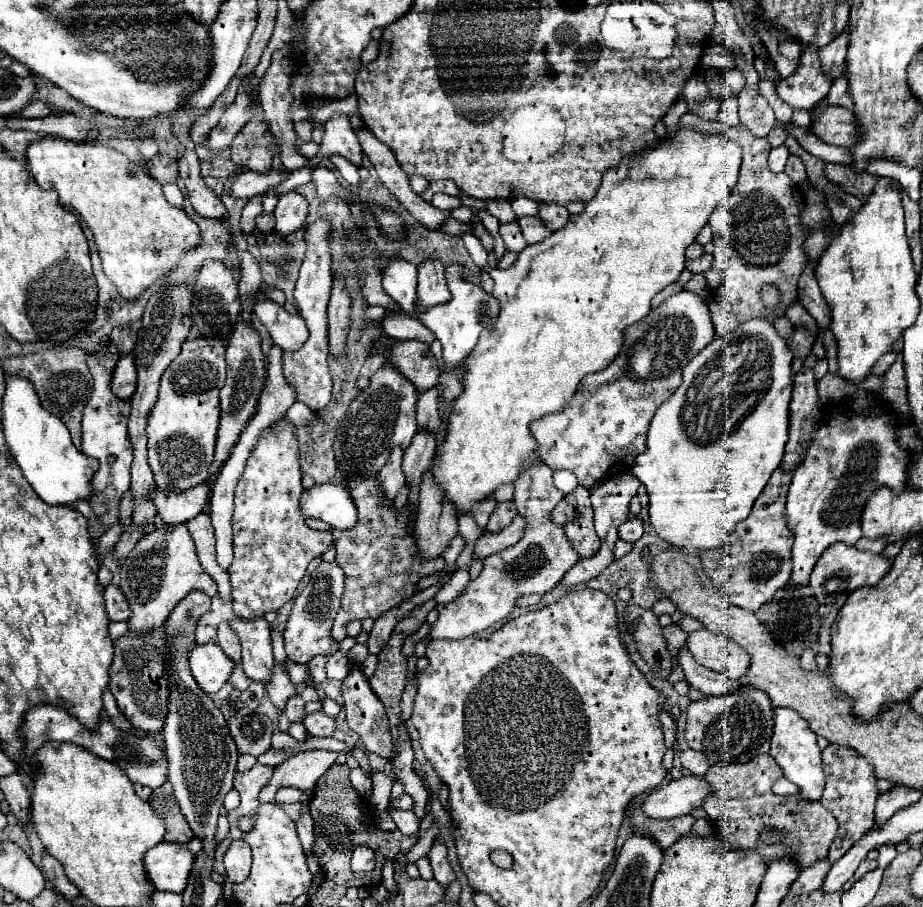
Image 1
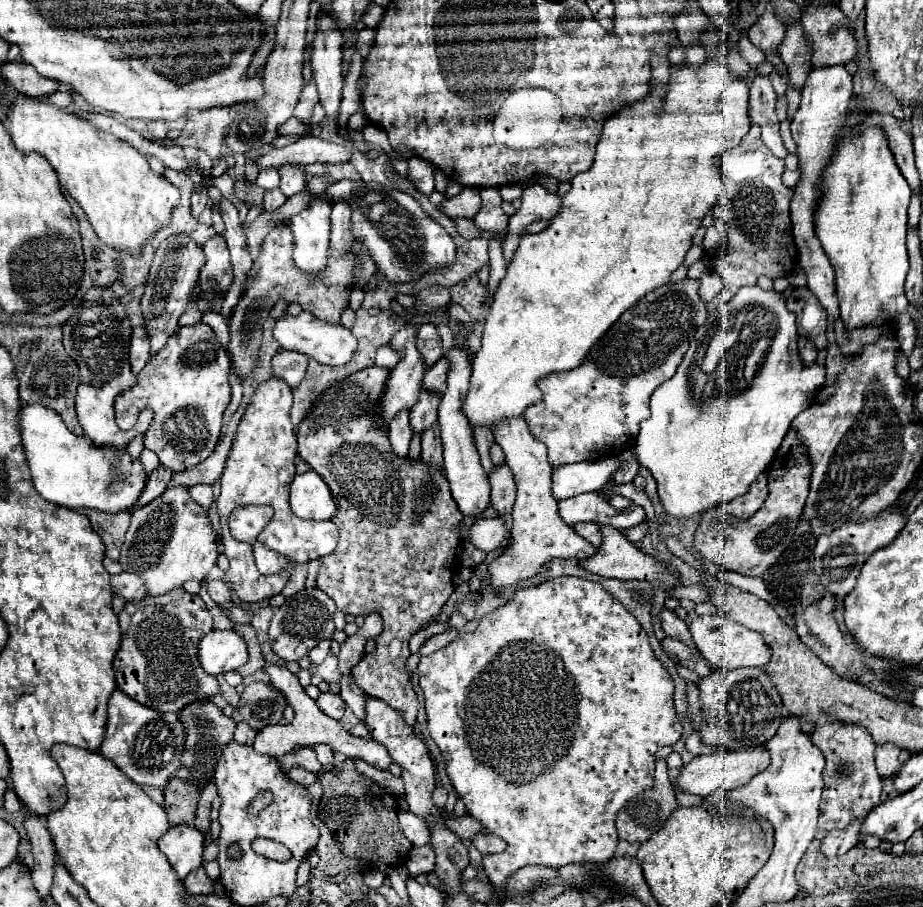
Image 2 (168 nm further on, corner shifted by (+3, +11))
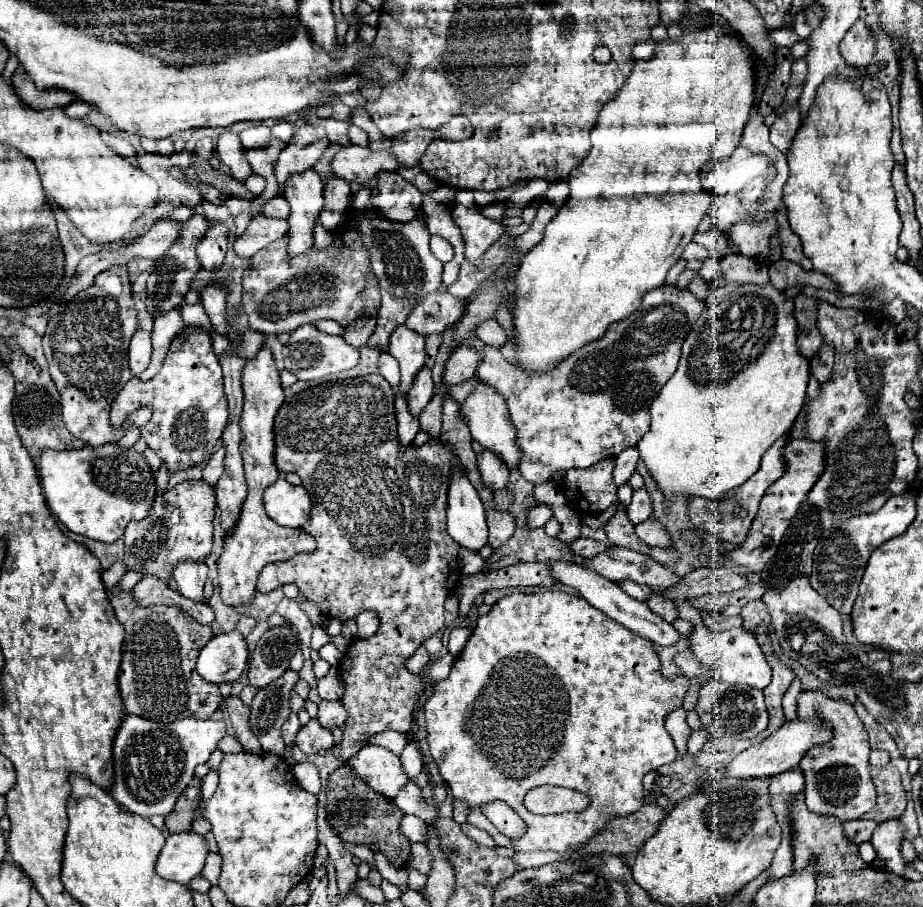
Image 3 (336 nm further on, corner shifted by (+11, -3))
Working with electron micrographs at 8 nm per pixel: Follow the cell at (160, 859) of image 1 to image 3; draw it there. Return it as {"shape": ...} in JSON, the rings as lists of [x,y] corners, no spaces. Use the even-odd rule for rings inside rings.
{"shape":[[[194,832],[168,834],[156,862],[156,872],[166,880],[174,880],[188,886],[190,880],[200,874],[206,854],[208,846],[204,836]]]}

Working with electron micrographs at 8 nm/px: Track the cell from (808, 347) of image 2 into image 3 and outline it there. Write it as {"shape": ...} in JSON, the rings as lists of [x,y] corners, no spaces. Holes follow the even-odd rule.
{"shape":[[[816,326],[812,330],[798,334],[798,350],[806,360],[812,360],[812,356],[818,352],[820,346],[822,346],[822,336],[818,334]]]}

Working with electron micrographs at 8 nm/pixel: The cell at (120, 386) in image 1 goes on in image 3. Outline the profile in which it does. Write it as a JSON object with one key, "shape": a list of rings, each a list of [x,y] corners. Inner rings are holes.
{"shape":[[[136,330],[136,334],[132,336],[130,348],[128,348],[128,360],[130,360],[130,370],[134,376],[140,376],[150,362],[150,332],[144,330]]]}

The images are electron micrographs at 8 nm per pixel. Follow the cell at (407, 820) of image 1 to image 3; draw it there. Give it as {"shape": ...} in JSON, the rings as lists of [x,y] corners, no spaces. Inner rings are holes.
{"shape":[[[410,842],[410,860],[408,860],[410,868],[422,872],[422,874],[428,874],[430,870],[430,852],[426,850],[424,844],[418,844],[418,842]]]}

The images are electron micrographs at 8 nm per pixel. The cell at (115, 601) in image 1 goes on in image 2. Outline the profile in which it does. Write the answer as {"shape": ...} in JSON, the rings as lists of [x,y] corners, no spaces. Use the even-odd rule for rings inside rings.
{"shape":[[[122,572],[112,576],[112,588],[116,594],[122,594],[124,600],[140,600],[146,598],[146,584],[142,584],[142,578],[132,572]]]}

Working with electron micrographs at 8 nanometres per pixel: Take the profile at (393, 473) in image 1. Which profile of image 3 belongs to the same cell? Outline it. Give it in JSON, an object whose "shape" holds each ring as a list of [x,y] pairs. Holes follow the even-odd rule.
{"shape":[[[396,396],[394,406],[396,406],[396,420],[398,420],[398,442],[402,448],[406,448],[418,432],[418,418],[410,416],[404,396]]]}

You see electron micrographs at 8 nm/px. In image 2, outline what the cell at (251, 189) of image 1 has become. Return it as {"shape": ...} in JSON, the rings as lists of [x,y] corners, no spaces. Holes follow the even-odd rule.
{"shape":[[[302,136],[294,144],[284,146],[284,148],[272,148],[268,154],[258,158],[260,170],[266,168],[280,168],[284,164],[296,164],[296,166],[306,166],[314,162],[330,162],[330,164],[342,164],[352,158],[352,148],[344,144],[332,144],[324,138],[316,136]]]}

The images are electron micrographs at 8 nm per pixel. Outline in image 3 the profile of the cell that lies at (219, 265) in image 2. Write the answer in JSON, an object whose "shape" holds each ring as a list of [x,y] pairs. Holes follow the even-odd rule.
{"shape":[[[214,222],[202,236],[202,242],[198,244],[198,252],[196,252],[206,272],[218,272],[222,268],[226,244],[228,244],[228,228],[220,222]]]}

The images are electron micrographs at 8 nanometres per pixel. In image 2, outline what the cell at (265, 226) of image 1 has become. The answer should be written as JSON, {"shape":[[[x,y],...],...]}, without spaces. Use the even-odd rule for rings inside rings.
{"shape":[[[278,188],[264,194],[264,210],[266,212],[272,212],[272,210],[280,208],[284,202],[286,202],[286,196],[282,196],[282,192]]]}

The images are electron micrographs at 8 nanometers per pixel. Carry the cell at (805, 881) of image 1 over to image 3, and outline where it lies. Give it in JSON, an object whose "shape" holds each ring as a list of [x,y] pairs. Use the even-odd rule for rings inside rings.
{"shape":[[[852,820],[852,822],[844,822],[844,836],[854,842],[856,846],[870,840],[870,834],[874,832],[874,826],[878,826],[874,820]]]}

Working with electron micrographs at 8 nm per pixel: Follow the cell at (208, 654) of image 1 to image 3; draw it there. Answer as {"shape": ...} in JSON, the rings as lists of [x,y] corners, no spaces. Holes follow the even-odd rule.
{"shape":[[[238,632],[214,636],[198,656],[198,674],[212,682],[236,682],[248,664],[248,646]]]}

